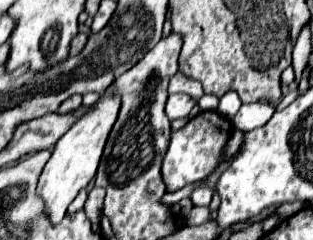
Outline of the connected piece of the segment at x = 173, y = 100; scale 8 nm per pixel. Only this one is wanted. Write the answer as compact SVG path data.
M170 94L166 102L166 116L170 120L186 118L194 106L196 106L196 100L190 98L188 94Z

